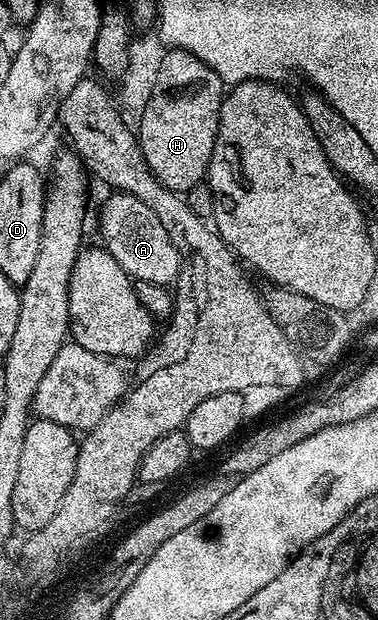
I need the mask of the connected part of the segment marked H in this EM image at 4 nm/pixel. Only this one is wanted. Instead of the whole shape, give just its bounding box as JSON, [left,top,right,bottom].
[136,49,223,193]

